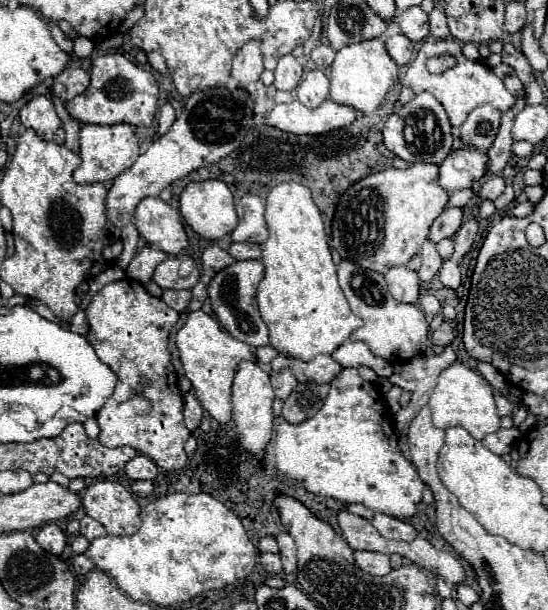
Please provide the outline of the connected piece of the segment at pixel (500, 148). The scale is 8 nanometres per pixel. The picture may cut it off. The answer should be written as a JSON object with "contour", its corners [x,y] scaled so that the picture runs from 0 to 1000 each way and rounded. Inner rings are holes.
{"contour":[[[943,159],[943,172],[929,182],[918,185],[918,195],[914,195],[914,208],[911,208],[911,218],[900,231],[900,238],[892,241],[889,248],[889,284],[892,287],[903,287],[903,284],[914,284],[918,274],[925,270],[929,257],[932,257],[932,238],[936,238],[936,225],[932,225],[932,208],[936,208],[936,195],[943,189],[943,182],[951,182],[951,175],[958,175],[962,166],[958,159]]]}

